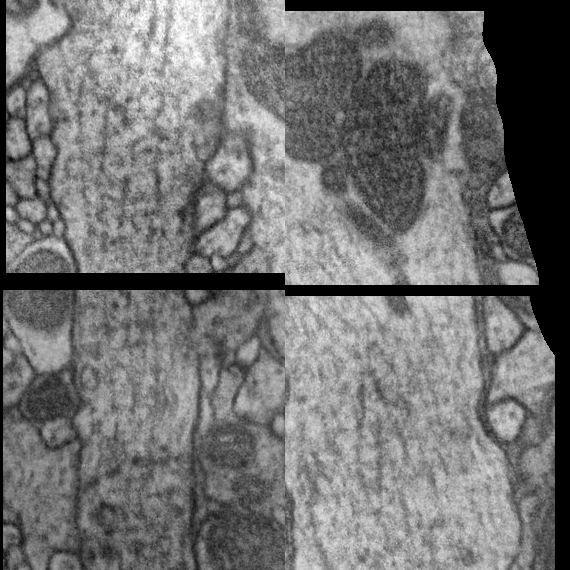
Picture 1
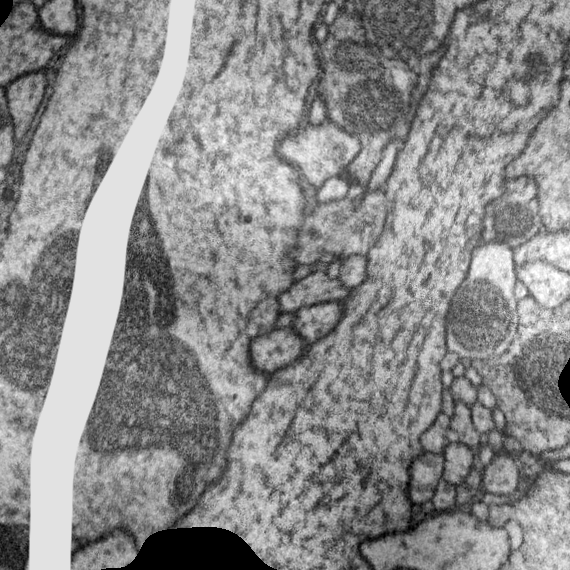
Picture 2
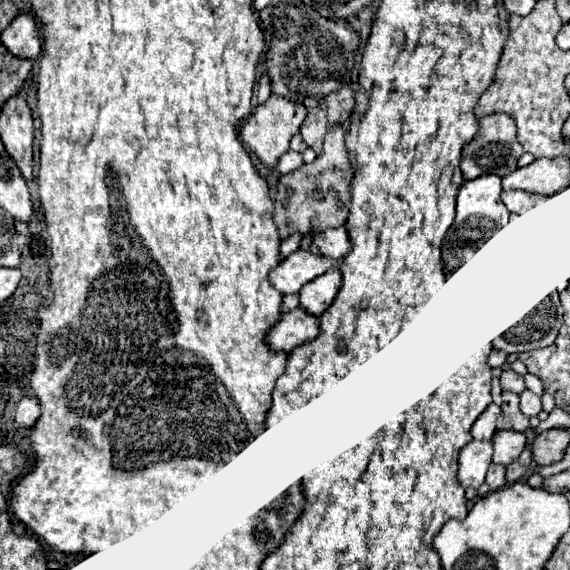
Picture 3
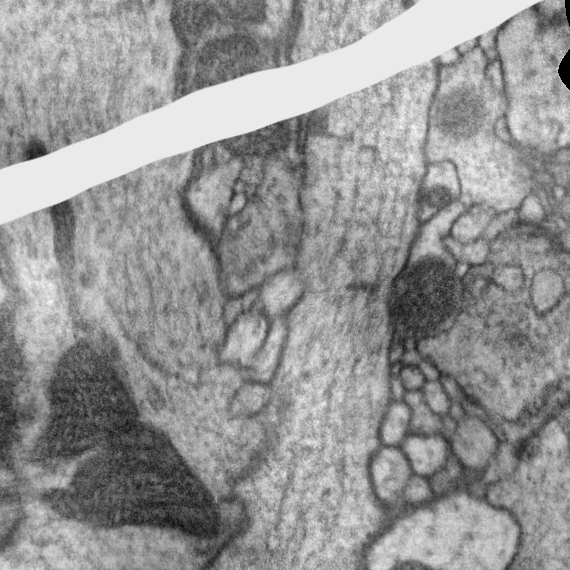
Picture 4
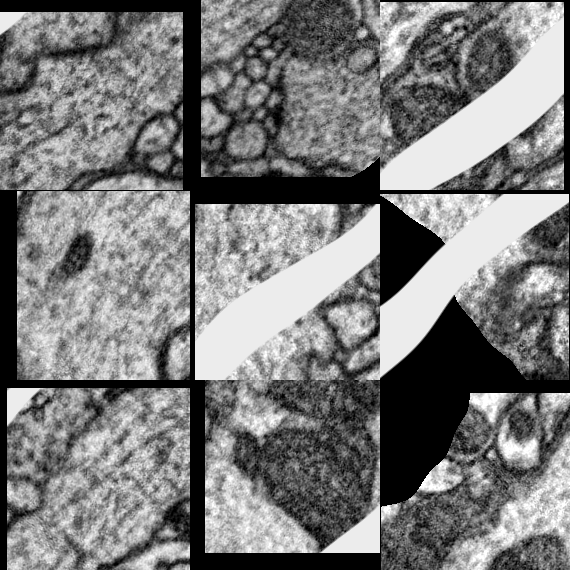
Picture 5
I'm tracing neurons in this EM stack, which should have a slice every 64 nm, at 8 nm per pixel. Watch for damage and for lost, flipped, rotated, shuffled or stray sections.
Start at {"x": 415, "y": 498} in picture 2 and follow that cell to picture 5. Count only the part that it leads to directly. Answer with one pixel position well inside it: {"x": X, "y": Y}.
{"x": 157, "y": 133}

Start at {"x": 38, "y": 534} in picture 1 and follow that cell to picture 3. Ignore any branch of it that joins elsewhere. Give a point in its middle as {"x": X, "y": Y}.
{"x": 529, "y": 86}

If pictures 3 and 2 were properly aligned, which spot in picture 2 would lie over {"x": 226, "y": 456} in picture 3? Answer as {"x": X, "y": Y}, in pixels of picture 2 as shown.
{"x": 191, "y": 456}

